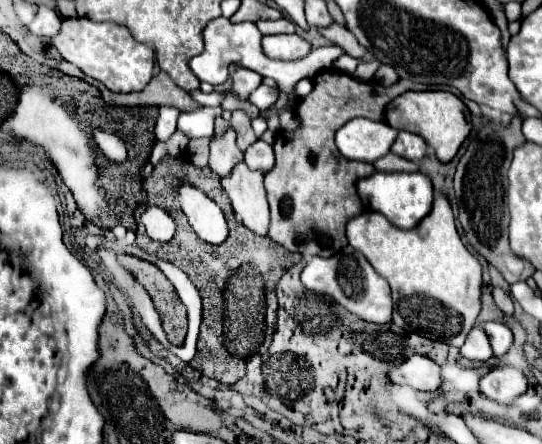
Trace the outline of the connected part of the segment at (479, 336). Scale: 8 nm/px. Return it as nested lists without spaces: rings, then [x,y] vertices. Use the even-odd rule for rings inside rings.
[[[475,325],[471,329],[471,335],[467,335],[465,345],[461,347],[461,355],[467,359],[473,359],[473,361],[487,361],[493,357],[491,343],[481,325]]]

